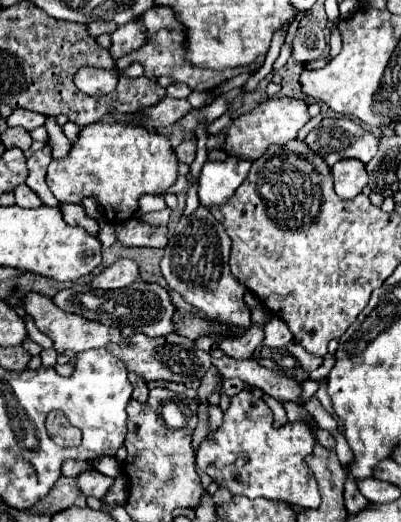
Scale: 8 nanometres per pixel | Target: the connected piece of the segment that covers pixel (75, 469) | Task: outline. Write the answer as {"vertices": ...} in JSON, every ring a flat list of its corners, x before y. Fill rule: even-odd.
{"vertices":[[66,460,62,467,61,473,65,477,76,477,81,472,90,469,91,465,88,461,80,461,80,460]]}

